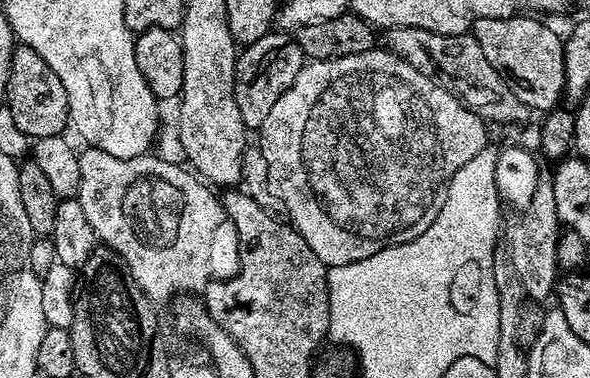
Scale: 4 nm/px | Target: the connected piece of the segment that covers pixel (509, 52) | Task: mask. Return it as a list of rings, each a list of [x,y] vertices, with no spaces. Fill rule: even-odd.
[[[478,18],[473,27],[473,37],[481,44],[481,52],[485,52],[485,60],[493,64],[497,73],[507,79],[513,93],[523,102],[524,107],[542,112],[550,112],[560,105],[559,97],[564,97],[565,86],[562,81],[555,82],[560,77],[563,68],[563,42],[547,26],[542,26],[535,18]]]

